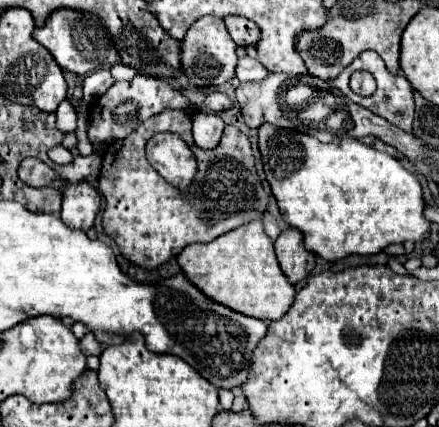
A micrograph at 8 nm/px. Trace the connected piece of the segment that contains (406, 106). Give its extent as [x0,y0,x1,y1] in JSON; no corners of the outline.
[331,52,415,133]

